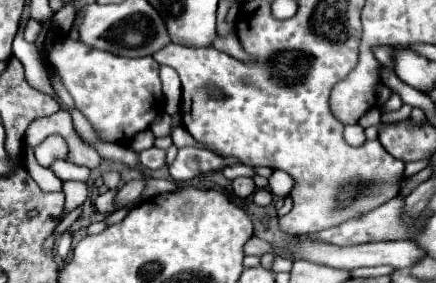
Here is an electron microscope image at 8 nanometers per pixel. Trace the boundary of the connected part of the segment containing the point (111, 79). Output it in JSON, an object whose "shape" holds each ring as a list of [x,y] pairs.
{"shape":[[[70,37],[56,39],[50,47],[48,63],[62,77],[76,109],[90,121],[96,135],[110,143],[132,139],[146,131],[163,107],[162,83],[158,63],[152,57],[126,59],[98,49],[90,49]]]}

